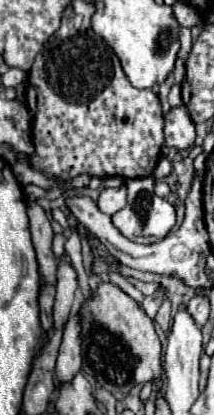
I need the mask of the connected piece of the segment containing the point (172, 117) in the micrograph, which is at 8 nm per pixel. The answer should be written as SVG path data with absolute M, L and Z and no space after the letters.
M185 104L171 108L165 114L165 144L177 150L191 148L195 140L195 124L185 108Z

